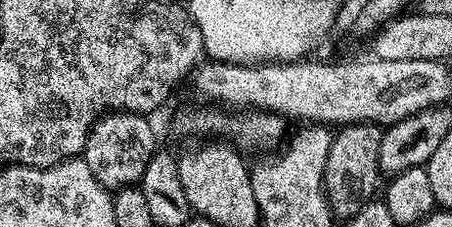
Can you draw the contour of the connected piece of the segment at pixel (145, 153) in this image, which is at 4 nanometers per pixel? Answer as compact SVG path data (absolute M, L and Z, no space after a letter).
M110 111L99 117L90 128L86 146L82 148L80 157L88 163L92 175L96 175L96 179L105 189L117 191L137 186L141 182L144 167L148 167L159 148L150 120L149 116L141 113Z

